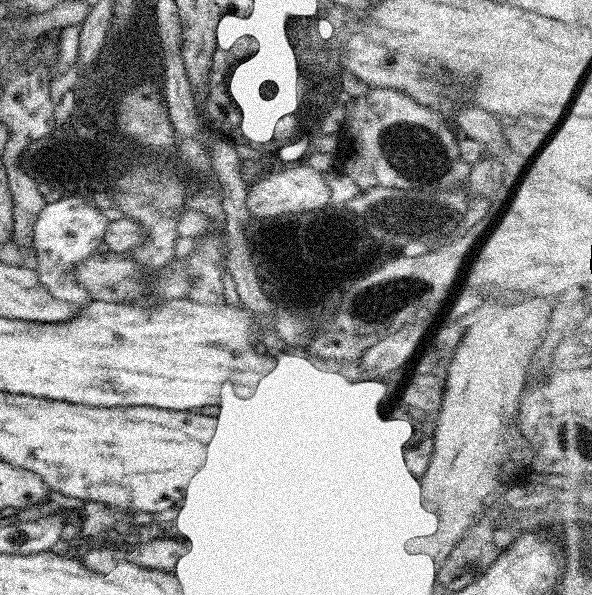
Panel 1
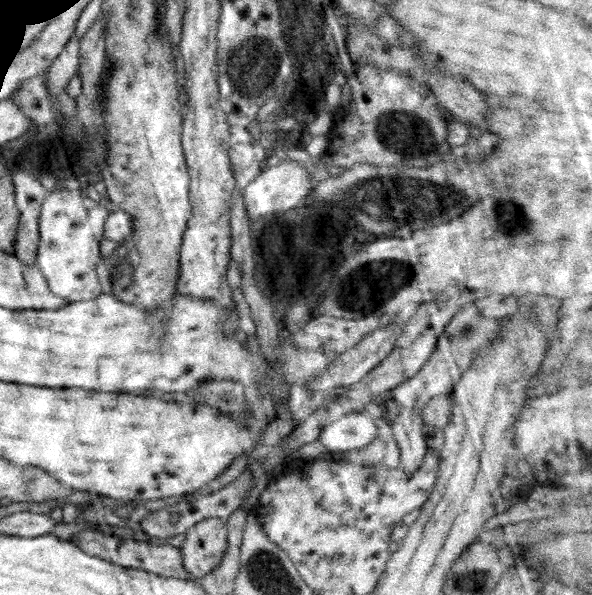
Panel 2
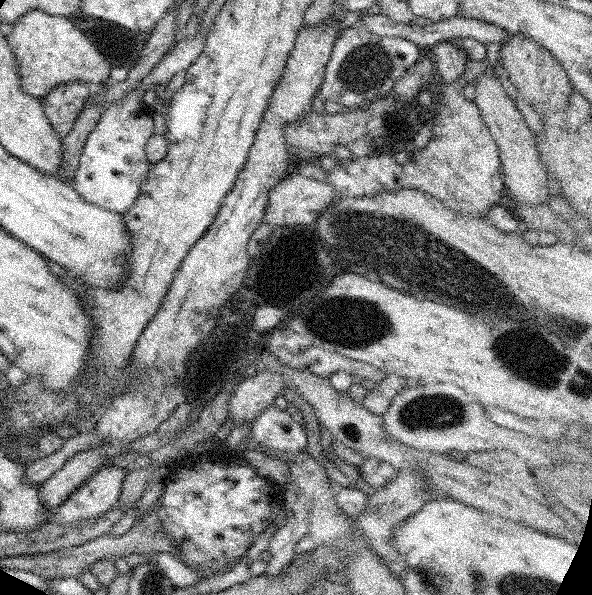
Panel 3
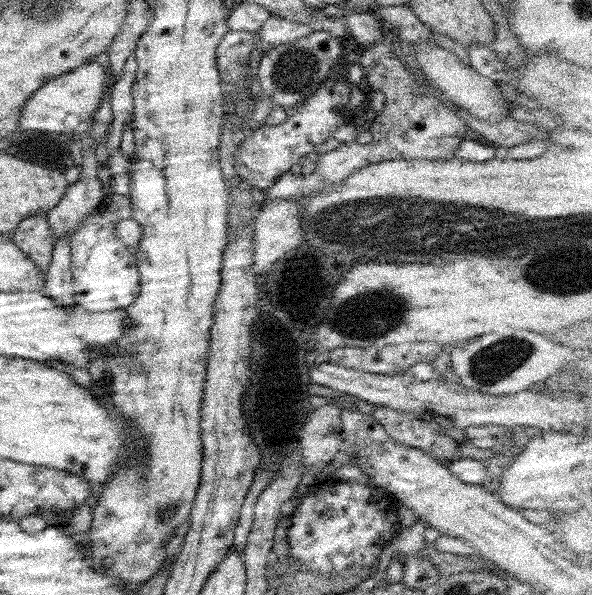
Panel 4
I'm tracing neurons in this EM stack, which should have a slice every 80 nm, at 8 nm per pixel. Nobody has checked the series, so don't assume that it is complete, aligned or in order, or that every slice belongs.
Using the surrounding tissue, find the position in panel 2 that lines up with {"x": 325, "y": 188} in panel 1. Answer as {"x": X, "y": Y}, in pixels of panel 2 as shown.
{"x": 320, "y": 172}

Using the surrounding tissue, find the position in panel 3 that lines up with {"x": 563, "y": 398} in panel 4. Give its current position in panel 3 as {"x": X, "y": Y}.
{"x": 476, "y": 476}

